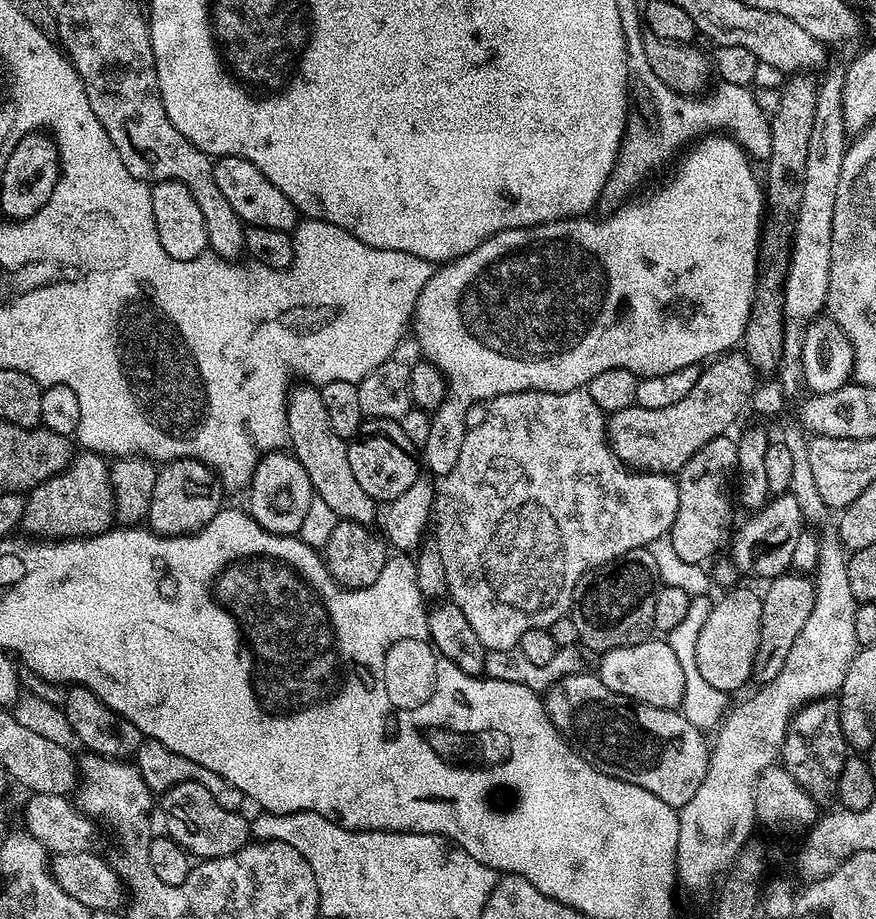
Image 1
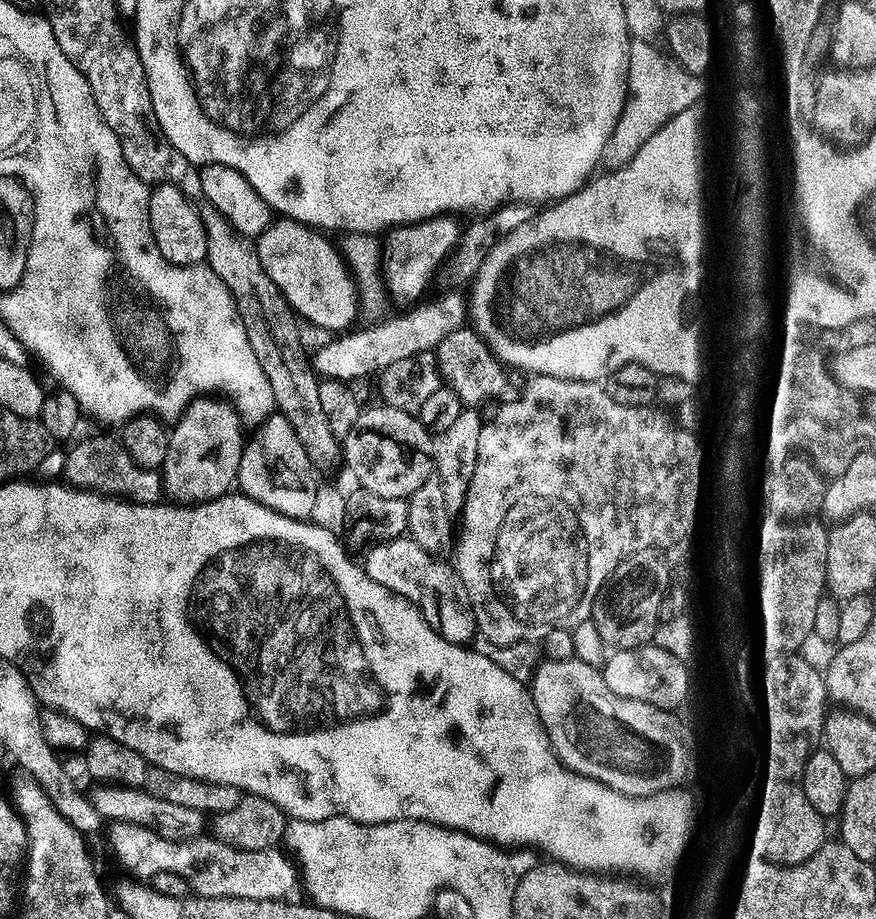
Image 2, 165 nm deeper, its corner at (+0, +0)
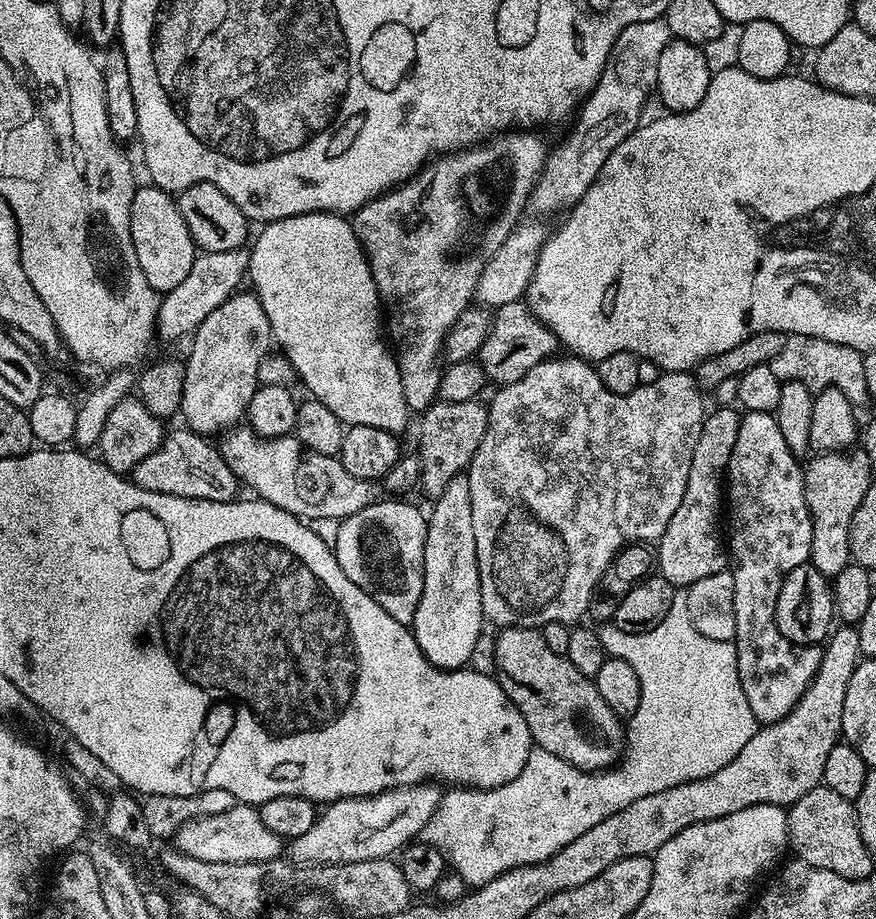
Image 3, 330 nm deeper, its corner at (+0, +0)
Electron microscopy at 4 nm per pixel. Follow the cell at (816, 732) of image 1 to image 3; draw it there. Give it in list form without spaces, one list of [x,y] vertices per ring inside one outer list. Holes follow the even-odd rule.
[[[744,412],[740,417],[738,426],[738,442],[734,442],[734,454],[730,454],[728,474],[726,477],[726,528],[728,524],[728,536],[726,532],[726,548],[730,553],[730,568],[734,578],[734,630],[736,631],[736,661],[738,662],[738,678],[742,682],[742,694],[746,694],[746,702],[750,702],[750,710],[754,718],[761,725],[773,724],[784,720],[794,710],[794,706],[800,701],[800,696],[806,694],[814,674],[822,660],[822,651],[811,644],[795,644],[790,642],[778,630],[776,625],[776,603],[778,602],[778,590],[782,590],[784,576],[790,574],[798,566],[809,563],[812,555],[812,519],[810,510],[806,506],[806,494],[804,493],[804,470],[801,461],[792,453],[790,446],[786,446],[786,438],[782,438],[782,430],[778,430],[778,422],[771,412]]]

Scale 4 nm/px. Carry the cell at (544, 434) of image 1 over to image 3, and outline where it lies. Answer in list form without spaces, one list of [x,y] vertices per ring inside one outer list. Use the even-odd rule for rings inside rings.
[[[571,354],[557,355],[555,358],[541,361],[522,378],[512,384],[497,387],[492,400],[488,404],[488,429],[474,454],[471,464],[466,469],[468,485],[470,486],[470,518],[474,522],[474,546],[476,547],[476,557],[478,558],[478,574],[480,575],[480,589],[482,590],[482,610],[485,621],[496,623],[500,628],[539,628],[543,629],[546,624],[562,624],[565,626],[575,625],[589,611],[594,593],[597,591],[602,574],[610,566],[610,562],[628,544],[637,542],[659,541],[661,534],[666,530],[670,518],[674,518],[674,510],[678,510],[678,505],[682,502],[682,494],[686,494],[686,478],[690,478],[690,458],[694,458],[694,446],[698,446],[698,434],[702,434],[706,407],[704,408],[704,396],[696,377],[692,372],[661,372],[656,382],[650,385],[640,385],[630,394],[610,394],[606,386],[602,386],[602,378],[598,378],[595,367],[589,361],[580,359],[579,356]]]

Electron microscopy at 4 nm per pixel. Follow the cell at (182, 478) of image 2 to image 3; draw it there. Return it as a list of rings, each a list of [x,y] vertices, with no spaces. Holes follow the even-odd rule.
[[[237,290],[212,314],[206,316],[196,328],[190,342],[192,353],[184,364],[184,385],[178,412],[181,417],[184,415],[183,423],[192,431],[199,432],[205,438],[212,438],[215,437],[215,432],[223,434],[237,427],[245,419],[250,400],[260,384],[258,366],[262,366],[262,358],[274,348],[270,318],[266,318],[266,310],[262,310],[262,302],[255,292]]]

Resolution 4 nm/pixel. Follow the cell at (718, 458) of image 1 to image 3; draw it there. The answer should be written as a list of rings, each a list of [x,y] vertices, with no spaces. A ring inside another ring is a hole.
[[[735,407],[716,408],[704,417],[702,434],[698,434],[698,446],[694,446],[694,458],[690,458],[690,478],[686,478],[686,494],[682,494],[682,502],[678,510],[674,510],[674,518],[666,526],[661,534],[658,547],[654,552],[654,560],[658,565],[659,575],[664,577],[677,589],[687,589],[688,585],[699,582],[701,578],[707,578],[710,574],[718,574],[726,568],[726,544],[716,533],[716,527],[722,524],[722,505],[726,500],[726,477],[730,454],[734,454],[734,442],[738,442],[738,426],[741,413]]]

